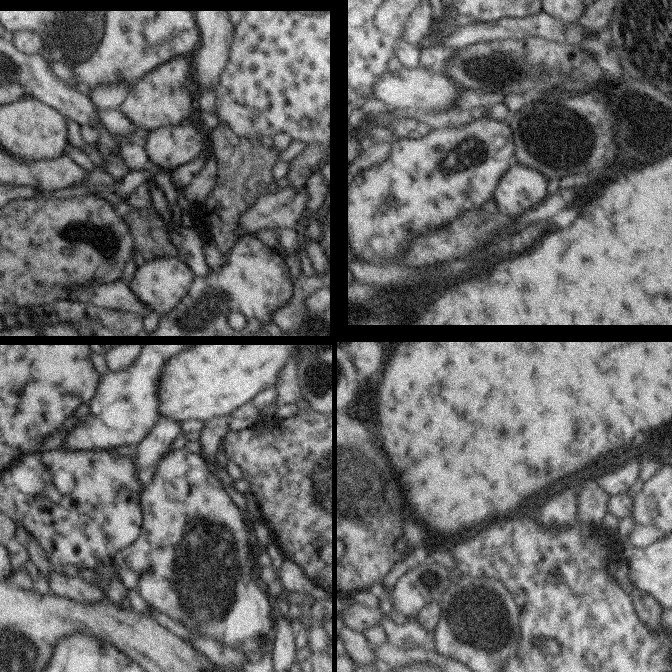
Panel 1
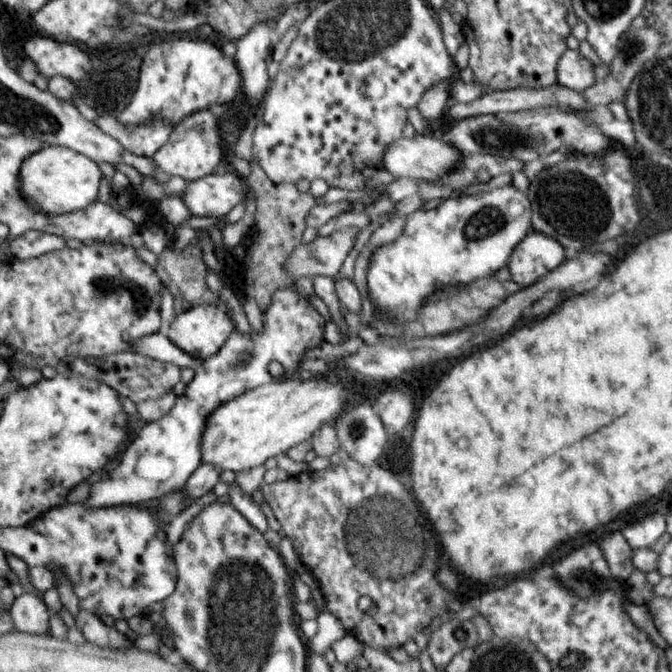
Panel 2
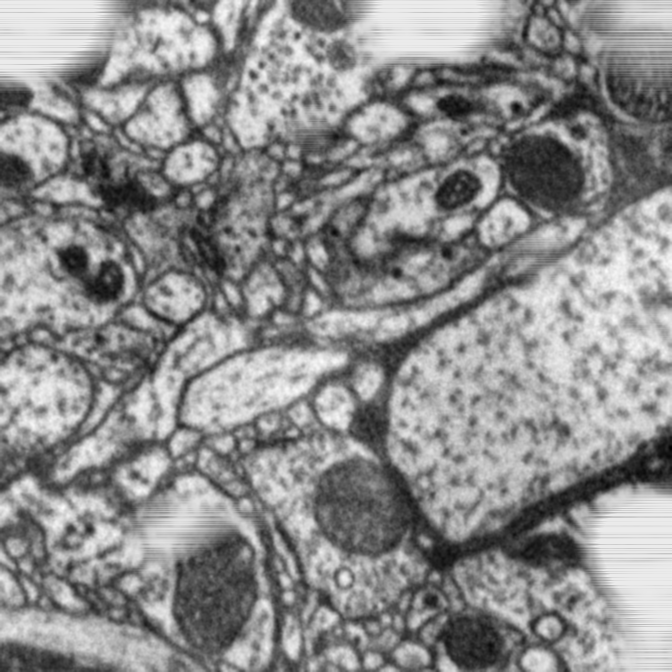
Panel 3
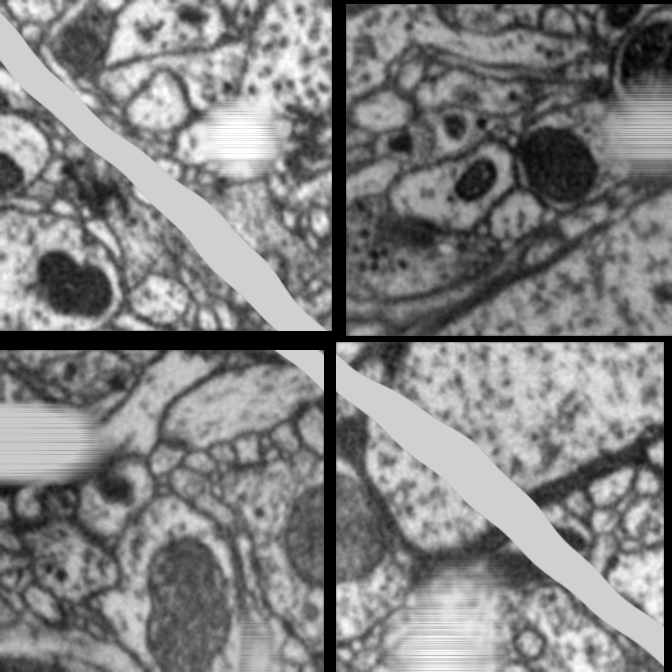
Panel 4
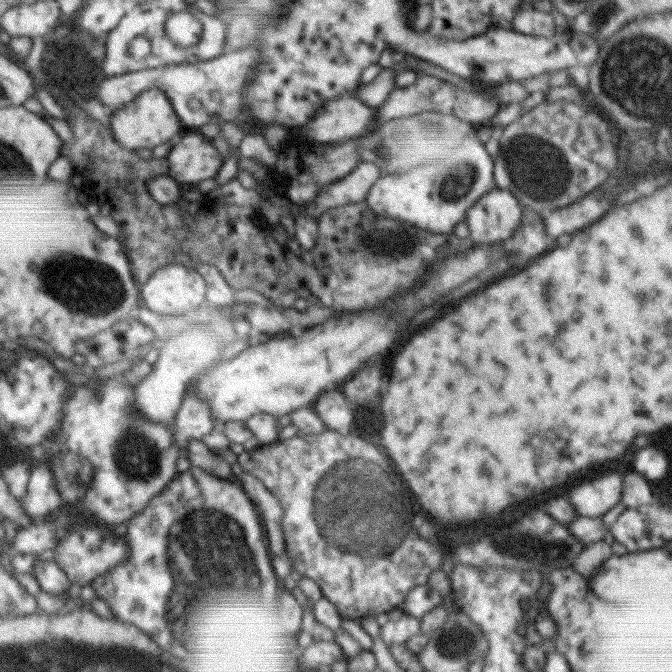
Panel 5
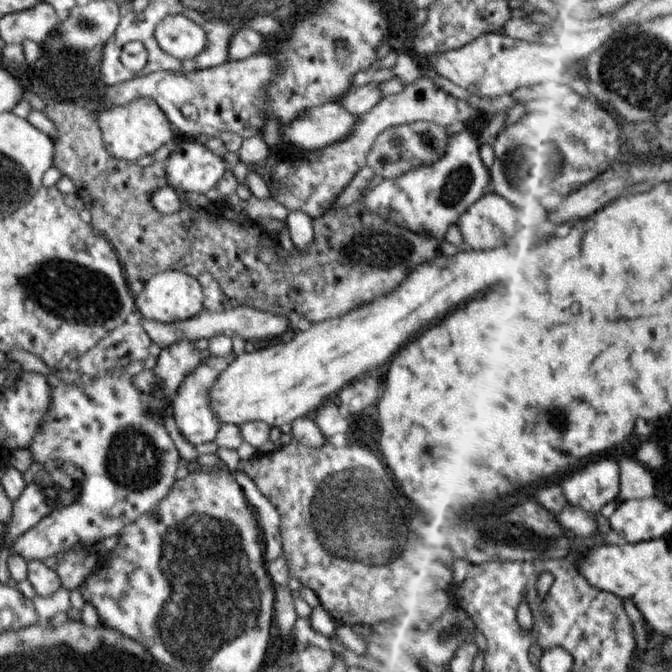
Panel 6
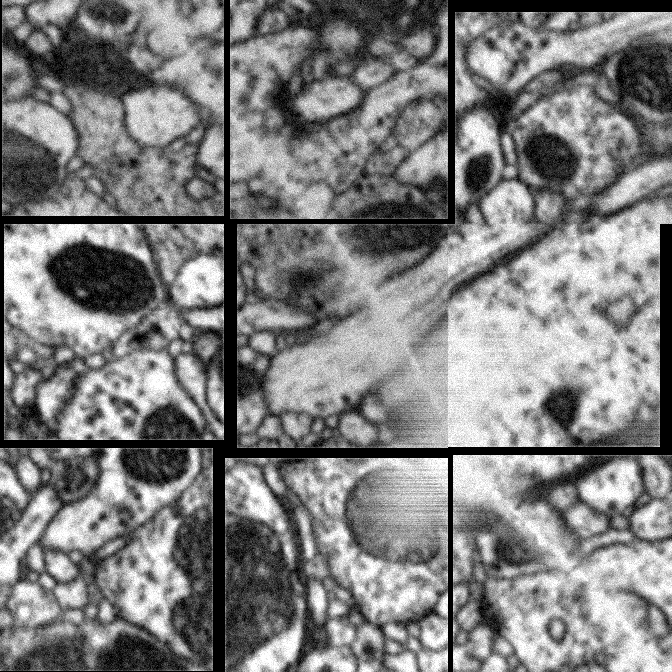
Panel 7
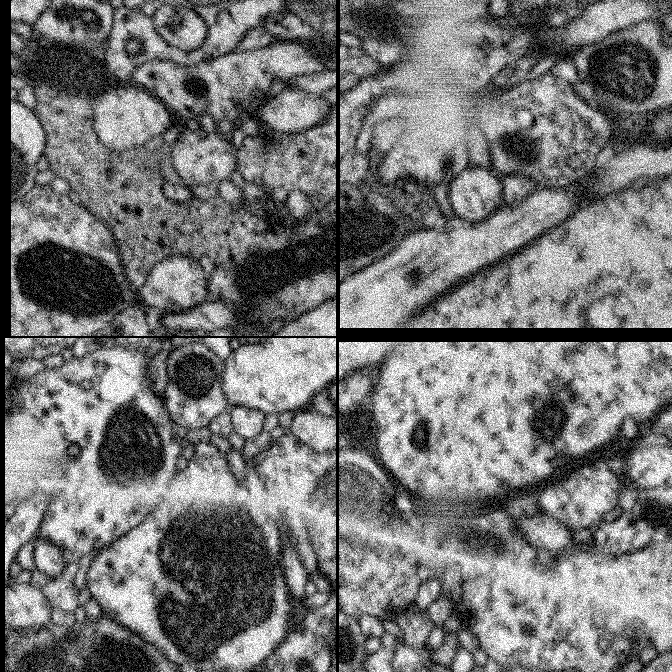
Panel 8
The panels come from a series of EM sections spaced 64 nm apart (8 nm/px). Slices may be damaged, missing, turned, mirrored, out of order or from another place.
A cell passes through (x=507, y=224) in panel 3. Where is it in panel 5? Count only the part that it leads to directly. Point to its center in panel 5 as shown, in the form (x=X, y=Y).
(x=495, y=218)

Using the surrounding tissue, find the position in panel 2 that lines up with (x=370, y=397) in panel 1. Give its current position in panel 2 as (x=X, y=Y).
(x=402, y=452)

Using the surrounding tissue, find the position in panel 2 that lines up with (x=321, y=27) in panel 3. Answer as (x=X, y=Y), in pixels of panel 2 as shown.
(x=347, y=58)

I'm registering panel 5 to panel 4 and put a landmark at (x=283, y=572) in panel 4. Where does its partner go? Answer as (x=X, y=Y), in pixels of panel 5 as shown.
(x=313, y=539)

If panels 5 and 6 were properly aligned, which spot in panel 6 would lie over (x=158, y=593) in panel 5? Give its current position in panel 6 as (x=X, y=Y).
(x=156, y=601)

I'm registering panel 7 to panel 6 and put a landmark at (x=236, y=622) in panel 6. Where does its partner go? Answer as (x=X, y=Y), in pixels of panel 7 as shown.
(x=271, y=625)

